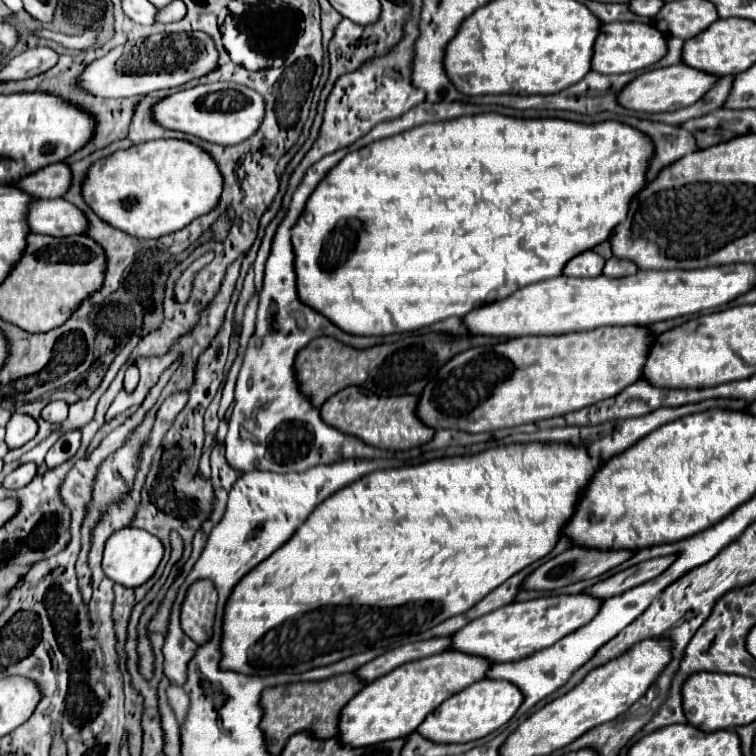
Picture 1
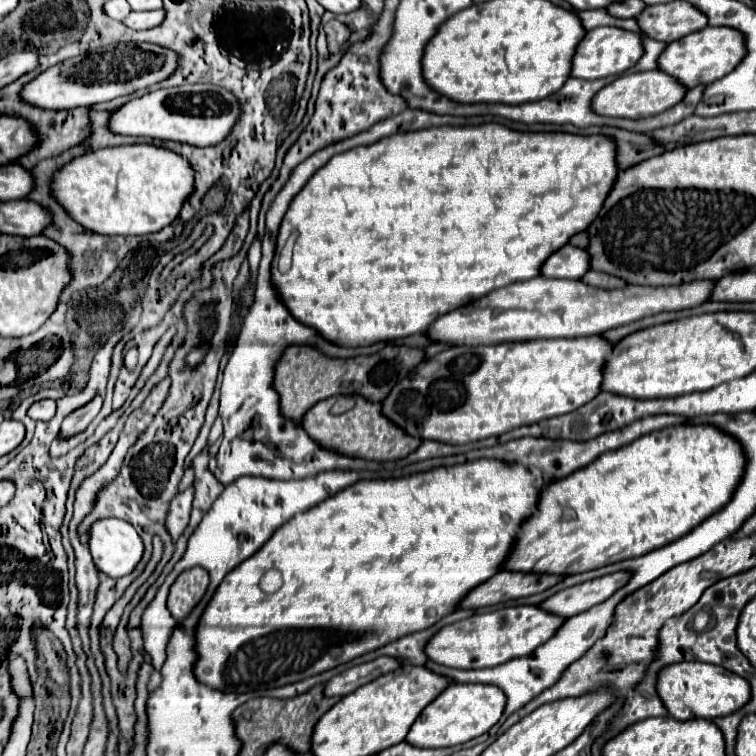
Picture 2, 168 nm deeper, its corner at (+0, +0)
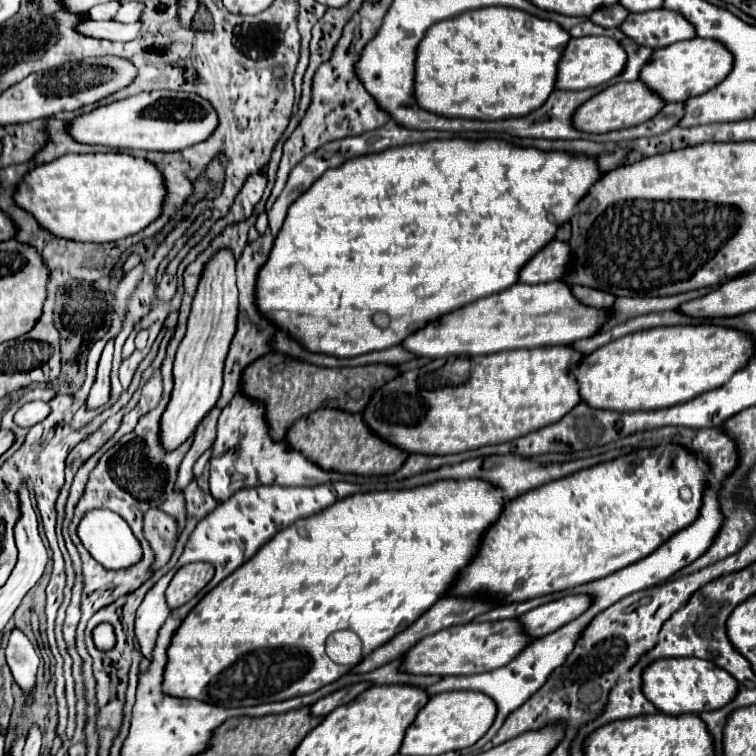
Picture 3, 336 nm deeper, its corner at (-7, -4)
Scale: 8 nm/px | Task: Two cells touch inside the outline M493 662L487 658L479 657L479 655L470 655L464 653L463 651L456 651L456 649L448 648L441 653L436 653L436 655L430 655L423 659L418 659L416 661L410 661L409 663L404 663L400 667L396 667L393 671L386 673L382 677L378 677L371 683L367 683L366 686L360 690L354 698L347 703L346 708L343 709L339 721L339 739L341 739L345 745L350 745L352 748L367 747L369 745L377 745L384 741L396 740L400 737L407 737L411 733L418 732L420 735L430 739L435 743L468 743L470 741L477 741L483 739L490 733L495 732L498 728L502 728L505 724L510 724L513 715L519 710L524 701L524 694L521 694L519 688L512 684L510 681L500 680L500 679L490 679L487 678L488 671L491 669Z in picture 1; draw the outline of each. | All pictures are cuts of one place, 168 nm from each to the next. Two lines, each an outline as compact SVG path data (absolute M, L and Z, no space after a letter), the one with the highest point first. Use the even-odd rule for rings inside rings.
M448 648L436 655L404 663L360 690L343 709L339 739L352 748L377 745L417 732L425 717L446 699L487 678L493 662L479 655Z
M482 679L470 685L461 693L446 699L436 710L425 717L417 729L420 735L435 743L468 743L483 739L490 733L510 724L513 715L524 701L524 694L510 681L500 679Z

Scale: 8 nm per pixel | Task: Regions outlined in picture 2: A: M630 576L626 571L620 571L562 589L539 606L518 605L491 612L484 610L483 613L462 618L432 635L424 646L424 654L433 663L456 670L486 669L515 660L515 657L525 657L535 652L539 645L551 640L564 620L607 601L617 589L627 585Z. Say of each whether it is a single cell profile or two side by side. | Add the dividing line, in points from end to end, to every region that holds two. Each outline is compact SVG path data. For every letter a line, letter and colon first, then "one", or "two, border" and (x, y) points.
A: two, border (538, 606), (548, 612), (558, 613), (564, 619)

